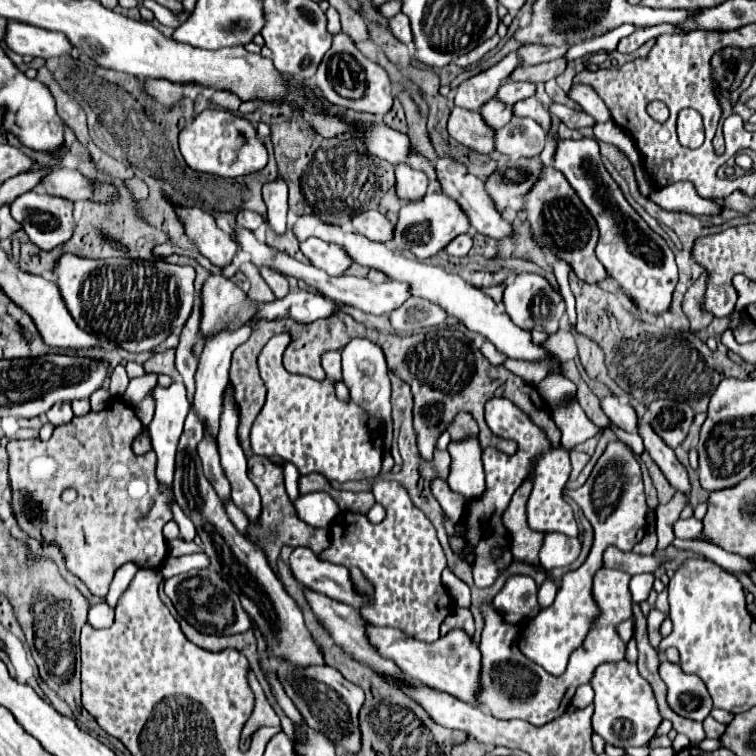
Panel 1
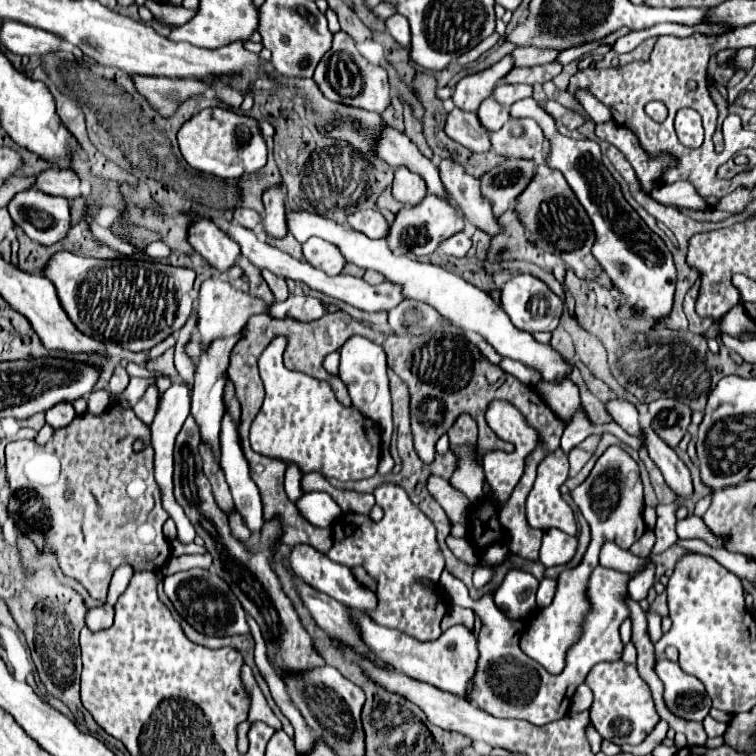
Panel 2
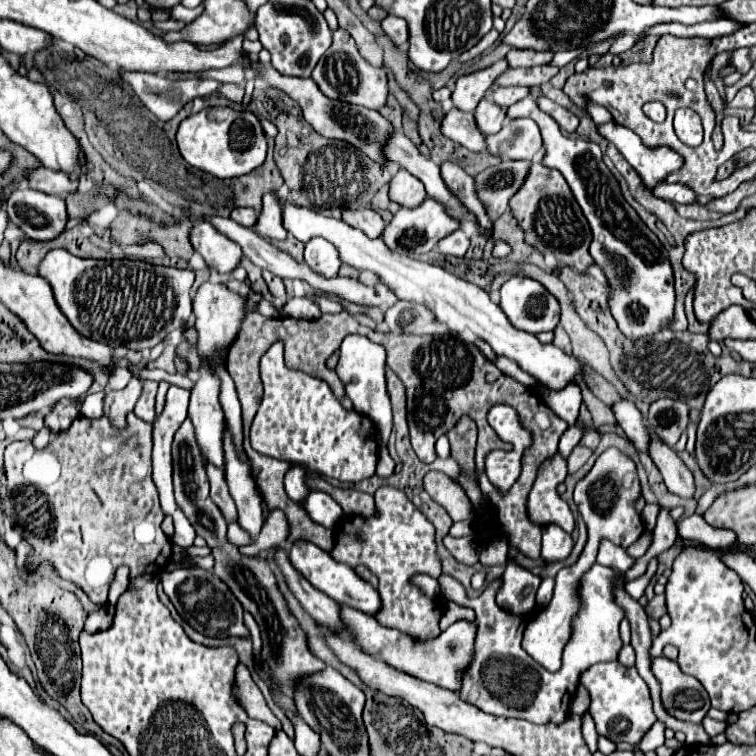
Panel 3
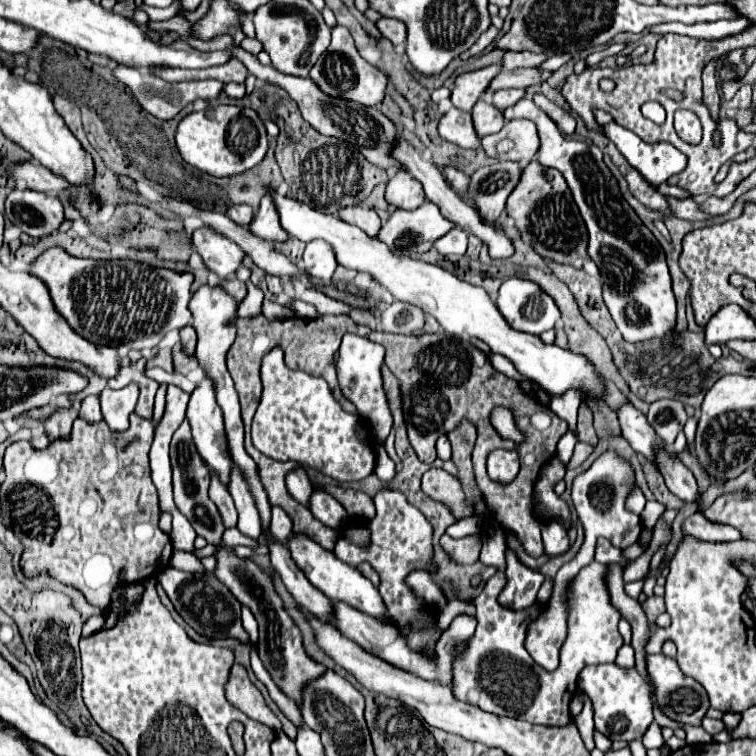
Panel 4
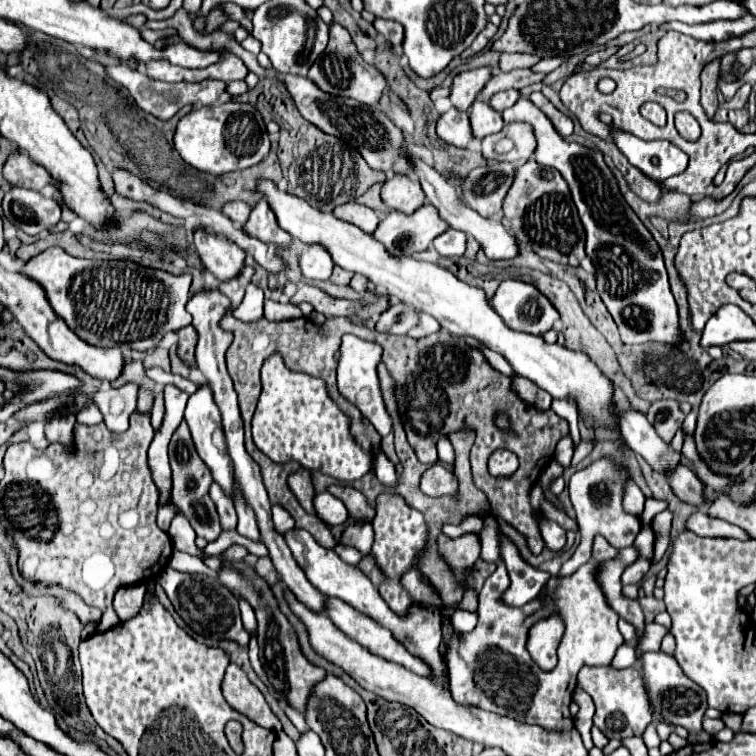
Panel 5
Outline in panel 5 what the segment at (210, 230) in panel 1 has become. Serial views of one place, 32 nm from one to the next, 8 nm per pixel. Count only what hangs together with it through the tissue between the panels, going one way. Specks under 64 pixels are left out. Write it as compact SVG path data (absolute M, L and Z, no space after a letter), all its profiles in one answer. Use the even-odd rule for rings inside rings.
M196 230L194 246L196 246L196 252L200 254L204 268L222 282L238 276L240 268L244 266L244 258L246 258L244 250L224 236L218 236L206 230Z

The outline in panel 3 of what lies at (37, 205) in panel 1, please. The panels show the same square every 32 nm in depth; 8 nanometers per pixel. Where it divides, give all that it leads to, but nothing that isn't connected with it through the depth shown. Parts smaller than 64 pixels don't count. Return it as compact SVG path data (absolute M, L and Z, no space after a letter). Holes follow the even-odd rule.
M24 188L10 194L6 210L12 224L22 228L22 232L36 242L54 240L66 230L68 212L62 196L48 196Z

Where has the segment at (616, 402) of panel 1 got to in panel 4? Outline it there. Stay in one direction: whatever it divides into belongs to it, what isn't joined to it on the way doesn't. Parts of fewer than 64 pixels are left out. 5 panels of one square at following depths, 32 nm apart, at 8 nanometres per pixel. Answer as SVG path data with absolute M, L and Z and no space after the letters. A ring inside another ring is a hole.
M624 402L618 408L618 420L620 420L620 428L622 428L622 436L630 442L630 446L638 452L644 454L648 460L654 462L654 454L658 452L658 448L662 448L662 440L656 436L656 432L652 430L652 426L646 422L646 416L636 410L630 402Z

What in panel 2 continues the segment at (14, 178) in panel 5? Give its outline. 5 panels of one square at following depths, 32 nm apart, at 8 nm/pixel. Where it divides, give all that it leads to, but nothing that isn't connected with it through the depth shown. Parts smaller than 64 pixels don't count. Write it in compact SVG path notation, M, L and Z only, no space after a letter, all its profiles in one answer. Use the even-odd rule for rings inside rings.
M52 168L38 174L38 180L34 188L40 188L50 196L62 196L62 198L78 198L80 192L80 176L70 168Z

